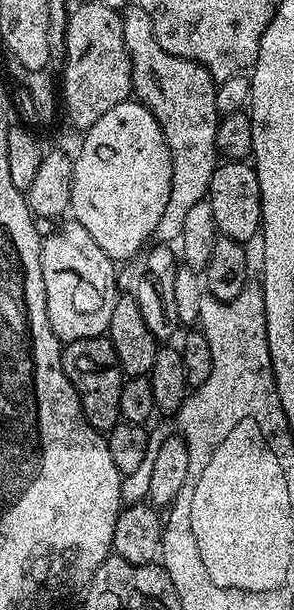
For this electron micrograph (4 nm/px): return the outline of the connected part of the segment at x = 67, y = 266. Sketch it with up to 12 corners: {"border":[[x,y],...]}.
{"border":[[63,222],[42,241],[59,341],[105,336],[120,298],[115,260]]}

